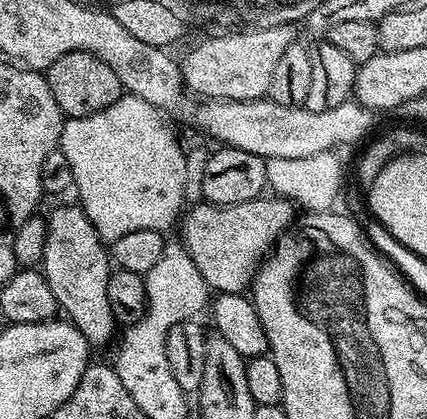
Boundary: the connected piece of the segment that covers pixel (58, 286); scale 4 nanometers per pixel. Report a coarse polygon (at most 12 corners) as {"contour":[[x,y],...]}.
{"contour":[[79,203],[47,213],[42,271],[93,349],[118,325],[110,252]]}

